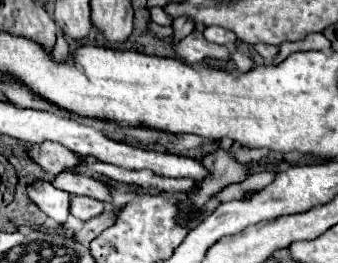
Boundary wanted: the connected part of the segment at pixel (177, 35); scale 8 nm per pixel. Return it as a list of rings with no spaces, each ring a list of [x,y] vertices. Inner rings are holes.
[[[180,16],[178,20],[174,20],[174,38],[172,42],[178,42],[182,38],[186,38],[192,30],[194,30],[194,20],[186,20],[186,16]]]

